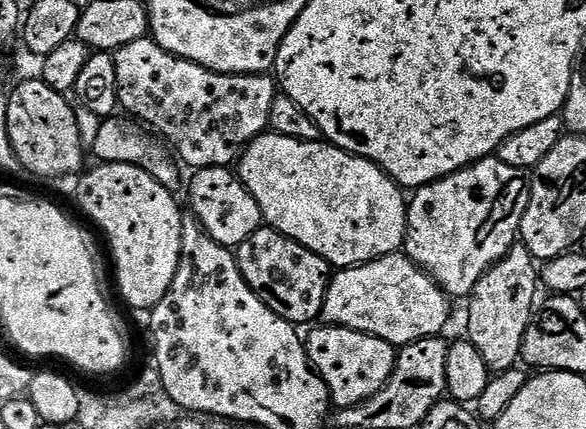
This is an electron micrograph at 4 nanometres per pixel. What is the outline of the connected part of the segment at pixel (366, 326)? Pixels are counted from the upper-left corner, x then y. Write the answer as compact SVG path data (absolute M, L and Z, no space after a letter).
M403 252L391 253L377 261L367 261L365 265L339 270L328 282L322 321L323 324L335 325L338 329L353 329L377 337L394 347L403 347L418 339L441 336L448 325L448 316L452 313L451 304L453 302L448 294L430 274L418 268Z

